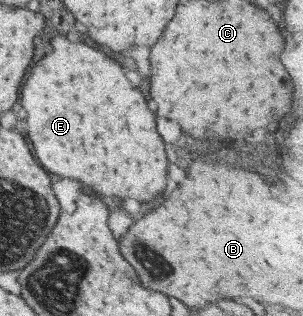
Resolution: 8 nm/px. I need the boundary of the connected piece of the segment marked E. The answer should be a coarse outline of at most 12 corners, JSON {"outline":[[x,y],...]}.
{"outline":[[62,36],[20,106],[48,172],[154,202],[168,158],[120,64]]}

